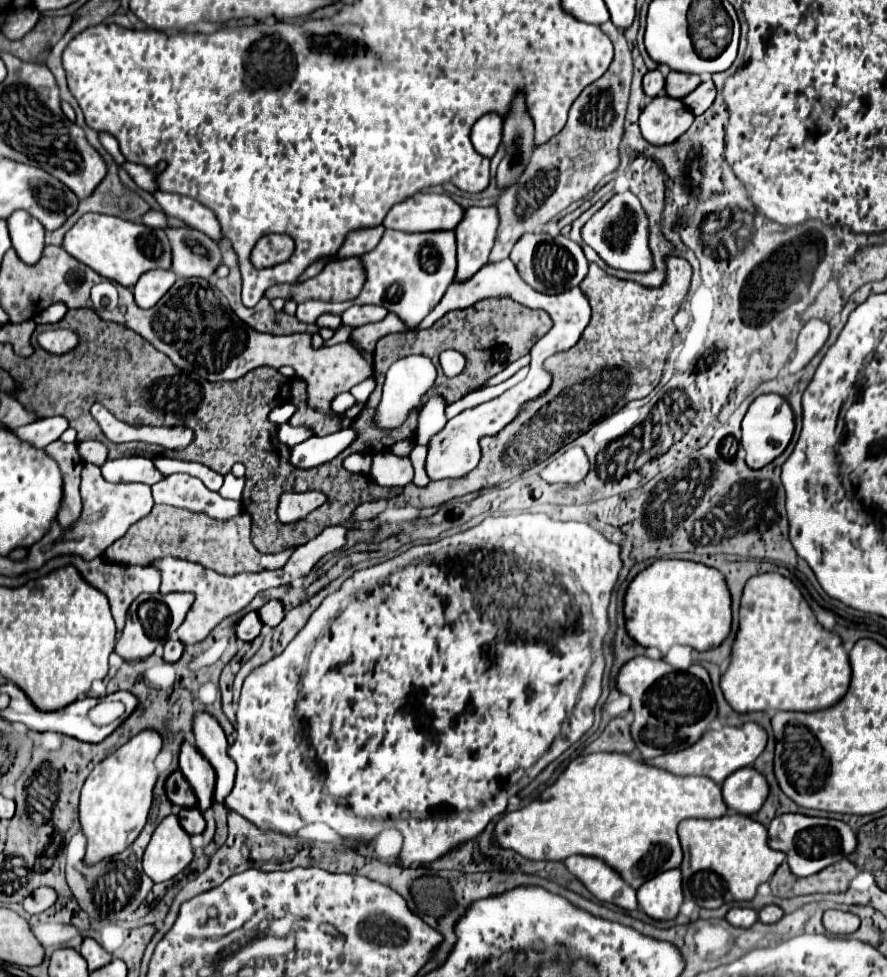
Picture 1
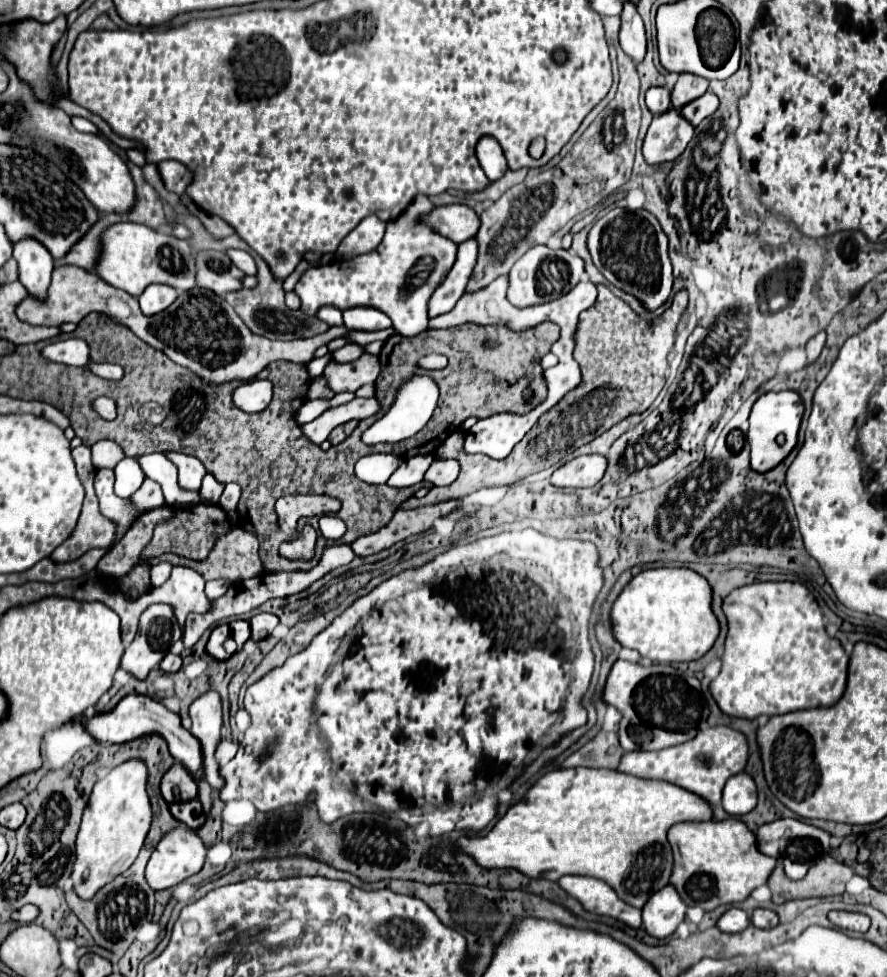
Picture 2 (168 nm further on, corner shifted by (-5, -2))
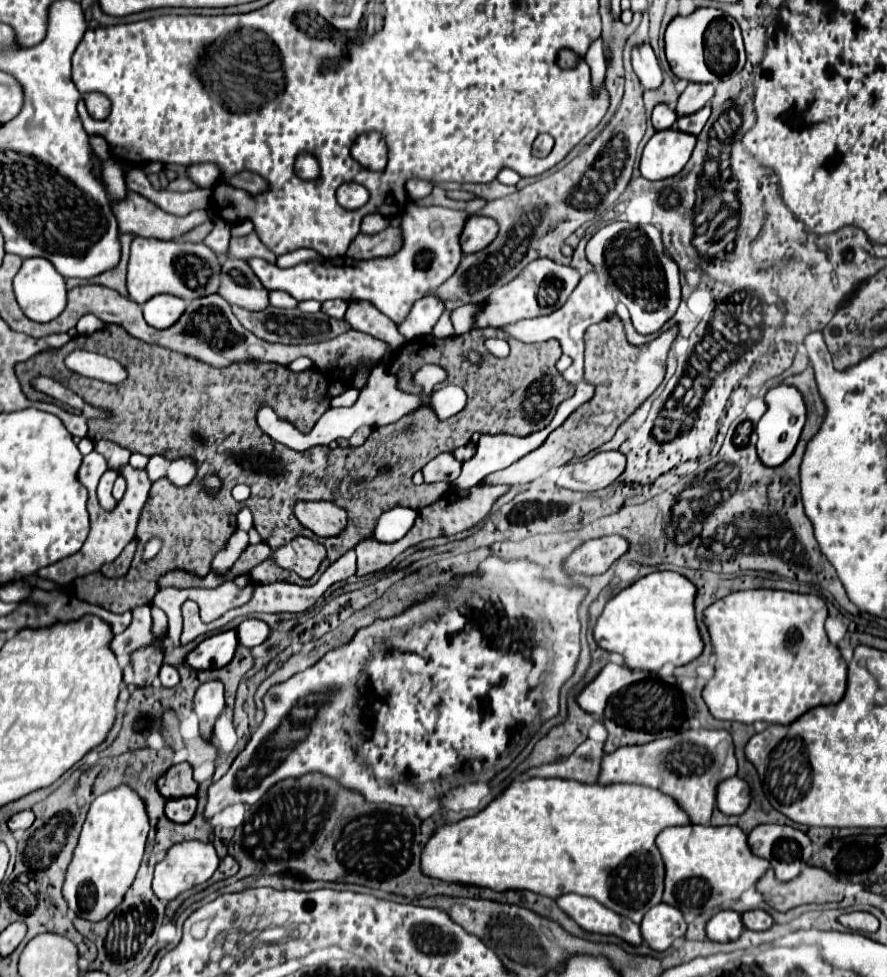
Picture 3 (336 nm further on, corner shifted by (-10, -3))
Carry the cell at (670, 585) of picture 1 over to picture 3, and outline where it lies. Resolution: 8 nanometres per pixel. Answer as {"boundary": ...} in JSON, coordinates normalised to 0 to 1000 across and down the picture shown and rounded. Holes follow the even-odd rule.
{"boundary":[[[763,585],[725,590],[682,618],[669,643],[669,653],[678,665],[700,669],[705,682],[711,686],[738,688],[747,680],[770,682],[793,667],[781,631],[784,608],[786,602]]]}

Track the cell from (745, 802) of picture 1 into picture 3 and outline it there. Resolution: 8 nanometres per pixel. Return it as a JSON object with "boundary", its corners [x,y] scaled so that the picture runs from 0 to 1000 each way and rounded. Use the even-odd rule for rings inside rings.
{"boundary":[[[831,794],[815,798],[815,802],[811,802],[808,807],[808,827],[820,835],[838,833],[844,825],[844,819],[847,819],[847,809],[842,800]]]}

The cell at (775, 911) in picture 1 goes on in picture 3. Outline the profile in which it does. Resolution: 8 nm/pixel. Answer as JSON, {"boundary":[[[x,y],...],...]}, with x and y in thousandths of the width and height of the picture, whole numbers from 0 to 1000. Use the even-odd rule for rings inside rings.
{"boundary":[[[844,931],[835,936],[835,944],[842,952],[865,952],[871,948],[871,940],[862,931]]]}

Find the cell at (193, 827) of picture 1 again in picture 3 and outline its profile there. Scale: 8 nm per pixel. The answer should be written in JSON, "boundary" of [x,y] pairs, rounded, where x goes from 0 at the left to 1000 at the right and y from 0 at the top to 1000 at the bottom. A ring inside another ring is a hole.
{"boundary":[[[218,815],[211,817],[197,817],[197,819],[188,819],[186,823],[186,835],[195,841],[213,841],[220,833],[222,827],[222,819]]]}

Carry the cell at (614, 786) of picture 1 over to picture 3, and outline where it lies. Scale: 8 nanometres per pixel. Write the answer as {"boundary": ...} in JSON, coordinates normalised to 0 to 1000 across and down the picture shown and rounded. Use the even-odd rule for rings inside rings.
{"boundary":[[[630,796],[581,798],[540,833],[493,847],[484,864],[477,868],[475,888],[479,897],[497,903],[554,909],[558,913],[596,911],[623,921],[639,913],[662,917],[630,919],[628,925],[660,954],[696,958],[714,968],[720,968],[725,960],[718,946],[732,929],[745,923],[747,915],[750,890],[736,860],[745,850],[768,843],[775,843],[775,833],[766,827],[766,823],[747,811],[729,805],[689,802],[682,807],[675,802],[653,802],[648,798]]]}

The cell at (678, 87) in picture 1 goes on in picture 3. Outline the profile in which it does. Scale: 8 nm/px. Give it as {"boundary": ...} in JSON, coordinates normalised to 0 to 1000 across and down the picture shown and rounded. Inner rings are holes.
{"boundary":[[[779,84],[772,94],[766,98],[766,104],[763,104],[763,119],[777,119],[777,117],[784,117],[786,113],[790,113],[793,108],[797,108],[804,100],[806,92],[802,86],[786,86],[786,84]]]}

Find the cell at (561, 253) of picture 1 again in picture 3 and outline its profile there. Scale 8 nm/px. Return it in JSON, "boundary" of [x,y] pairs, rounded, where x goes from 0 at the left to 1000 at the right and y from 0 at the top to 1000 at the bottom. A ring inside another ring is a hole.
{"boundary":[[[617,264],[601,266],[581,287],[560,295],[558,299],[554,299],[551,305],[545,307],[545,315],[542,315],[542,319],[538,319],[531,336],[549,336],[549,334],[567,336],[567,334],[581,332],[592,325],[605,325],[605,323],[621,321],[630,313],[637,311],[641,301],[653,291],[653,285],[655,285],[653,278],[644,272],[632,272]]]}

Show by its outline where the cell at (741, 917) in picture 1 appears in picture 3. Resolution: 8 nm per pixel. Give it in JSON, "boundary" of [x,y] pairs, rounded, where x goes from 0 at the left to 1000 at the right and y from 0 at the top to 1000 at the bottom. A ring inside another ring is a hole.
{"boundary":[[[826,931],[811,933],[797,944],[797,960],[804,962],[804,964],[831,962],[835,954],[838,954],[835,936],[826,933]]]}

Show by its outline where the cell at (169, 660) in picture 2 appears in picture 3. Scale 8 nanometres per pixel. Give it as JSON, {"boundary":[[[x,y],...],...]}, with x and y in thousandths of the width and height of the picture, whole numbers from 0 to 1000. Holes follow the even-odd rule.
{"boundary":[[[184,680],[182,688],[179,688],[179,694],[182,694],[182,700],[184,700],[186,704],[195,704],[195,702],[202,698],[200,686],[197,686],[195,682],[191,682],[191,680]]]}

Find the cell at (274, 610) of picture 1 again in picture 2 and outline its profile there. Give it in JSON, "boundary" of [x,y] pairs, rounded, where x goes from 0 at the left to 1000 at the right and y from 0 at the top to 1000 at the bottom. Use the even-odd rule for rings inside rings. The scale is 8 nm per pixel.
{"boundary":[[[291,627],[282,634],[282,642],[284,642],[284,654],[293,656],[300,654],[307,644],[313,640],[313,632],[309,627]]]}

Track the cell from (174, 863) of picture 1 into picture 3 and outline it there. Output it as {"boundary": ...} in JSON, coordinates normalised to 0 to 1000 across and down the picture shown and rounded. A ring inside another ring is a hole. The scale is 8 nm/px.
{"boundary":[[[213,860],[213,862],[204,862],[197,864],[188,876],[175,886],[175,899],[172,899],[172,913],[179,921],[184,923],[193,923],[197,921],[204,913],[215,911],[218,907],[224,907],[229,903],[233,903],[240,893],[247,886],[247,878],[242,874],[242,868],[238,864],[231,862],[222,862],[222,860]]]}

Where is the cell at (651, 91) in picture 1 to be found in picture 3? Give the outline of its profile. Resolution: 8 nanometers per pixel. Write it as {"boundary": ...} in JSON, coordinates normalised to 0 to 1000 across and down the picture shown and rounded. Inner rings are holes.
{"boundary":[[[743,106],[738,108],[736,117],[734,117],[734,123],[736,123],[736,131],[743,135],[743,133],[754,133],[754,131],[761,131],[761,123],[763,123],[763,117],[761,113],[756,113],[754,108],[750,106]]]}

